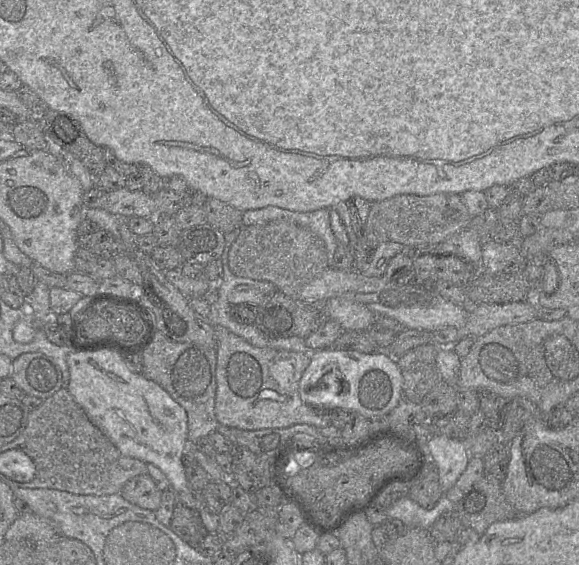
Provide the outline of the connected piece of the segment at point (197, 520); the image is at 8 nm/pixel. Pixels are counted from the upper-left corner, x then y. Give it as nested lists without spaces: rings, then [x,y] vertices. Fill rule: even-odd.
[[[177,501],[169,529],[190,547],[197,549],[209,534],[205,528],[199,510],[184,506]]]

